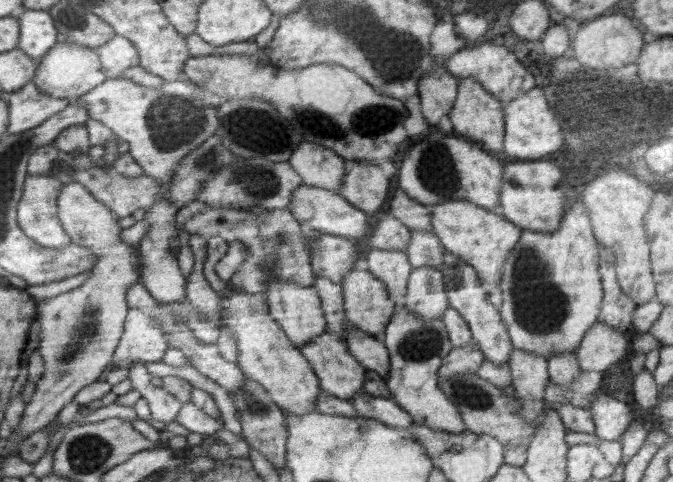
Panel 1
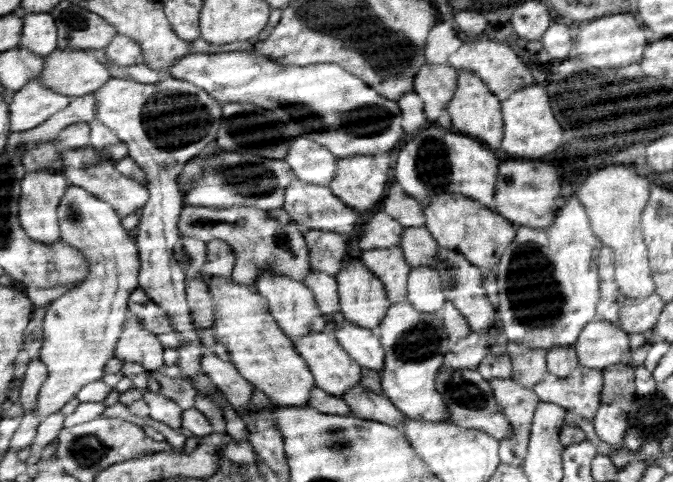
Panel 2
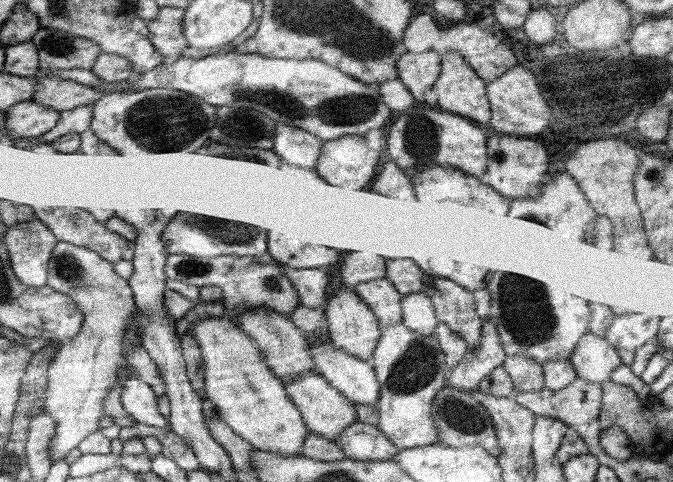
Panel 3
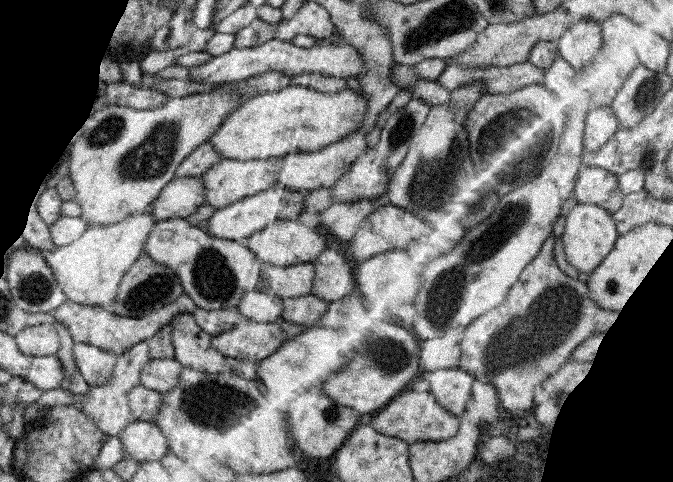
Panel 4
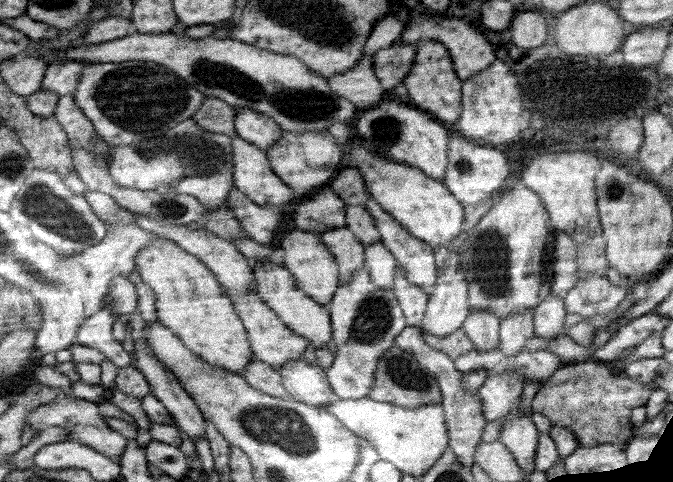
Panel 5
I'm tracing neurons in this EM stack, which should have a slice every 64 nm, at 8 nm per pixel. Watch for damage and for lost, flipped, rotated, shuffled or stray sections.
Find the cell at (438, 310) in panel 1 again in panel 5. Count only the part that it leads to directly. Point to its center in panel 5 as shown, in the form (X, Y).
(380, 263)

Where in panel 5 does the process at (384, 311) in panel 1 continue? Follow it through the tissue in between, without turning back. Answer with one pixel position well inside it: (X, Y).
(312, 265)

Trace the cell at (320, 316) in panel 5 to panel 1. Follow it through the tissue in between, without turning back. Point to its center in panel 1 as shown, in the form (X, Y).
(371, 351)

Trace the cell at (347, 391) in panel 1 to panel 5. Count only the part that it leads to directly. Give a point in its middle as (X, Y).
(272, 342)

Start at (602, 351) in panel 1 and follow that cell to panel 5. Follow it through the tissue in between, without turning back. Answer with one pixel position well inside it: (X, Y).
(549, 318)

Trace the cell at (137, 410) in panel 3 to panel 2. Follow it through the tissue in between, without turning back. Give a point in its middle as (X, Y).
(138, 345)

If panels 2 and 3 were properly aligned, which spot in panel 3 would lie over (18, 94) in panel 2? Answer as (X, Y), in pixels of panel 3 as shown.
(5, 115)

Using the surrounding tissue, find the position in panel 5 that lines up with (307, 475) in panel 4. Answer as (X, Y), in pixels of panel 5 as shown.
(531, 166)

